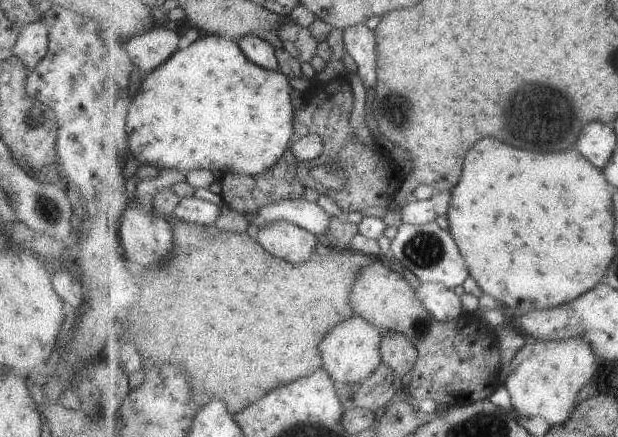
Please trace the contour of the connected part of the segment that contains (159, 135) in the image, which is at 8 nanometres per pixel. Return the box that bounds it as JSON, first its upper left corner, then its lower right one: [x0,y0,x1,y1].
[121,36,296,176]

